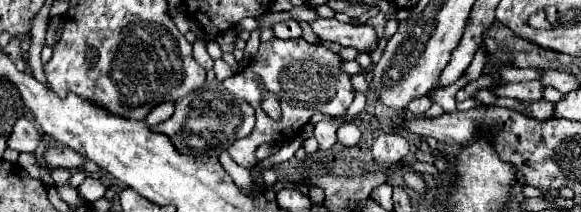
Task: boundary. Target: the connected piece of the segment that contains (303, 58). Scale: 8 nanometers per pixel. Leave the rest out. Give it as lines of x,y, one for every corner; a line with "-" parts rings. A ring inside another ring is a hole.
272,38
268,42
262,42
254,60
242,72
236,72
234,76
222,82
228,92
232,92
238,98
244,98
256,110
256,126
252,134
242,140
236,140
228,148
228,154
232,156
232,160
244,168
252,168
256,164
254,150
260,144
266,144
266,142
274,142
280,146
288,144
300,134
300,130
310,122
314,114
344,116
348,112
348,106
354,100
354,88
350,82
350,74
340,70
340,62
342,62
340,56
330,52
326,46
314,46
302,38
298,40
-
260,84
264,84
268,92
278,96
280,108
282,108
280,120
272,120
262,110

